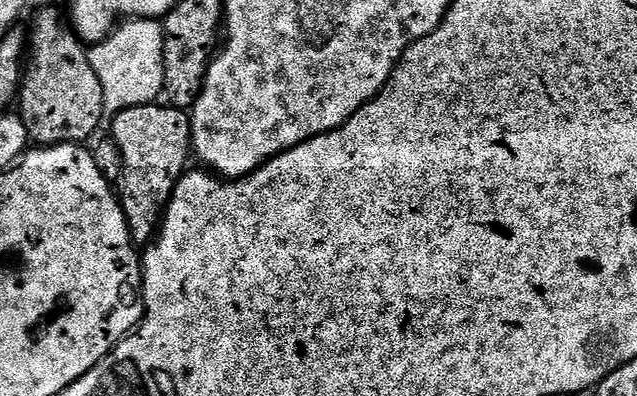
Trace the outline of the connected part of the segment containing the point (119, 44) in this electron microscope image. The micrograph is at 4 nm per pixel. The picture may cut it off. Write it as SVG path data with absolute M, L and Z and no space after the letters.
M126 19L108 39L92 45L88 53L91 66L95 74L99 74L103 86L106 113L116 114L135 106L152 104L158 99L157 95L165 92L165 25L161 20Z

